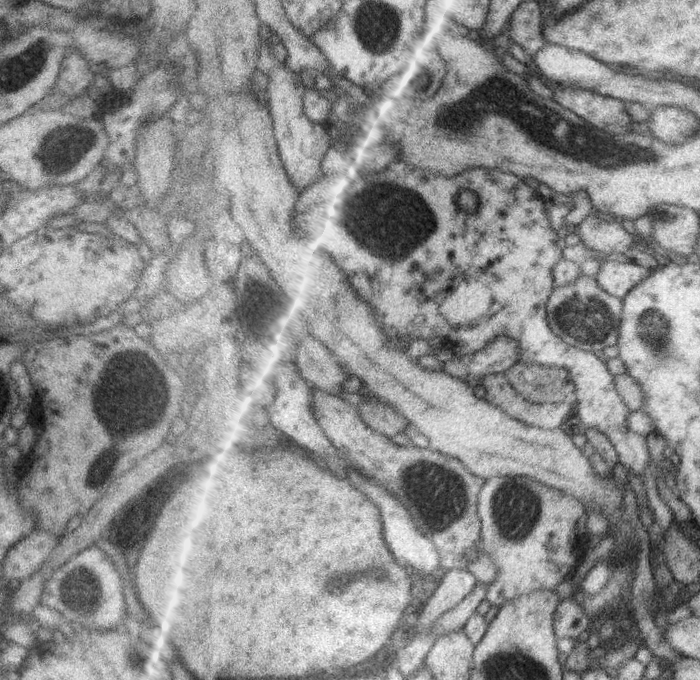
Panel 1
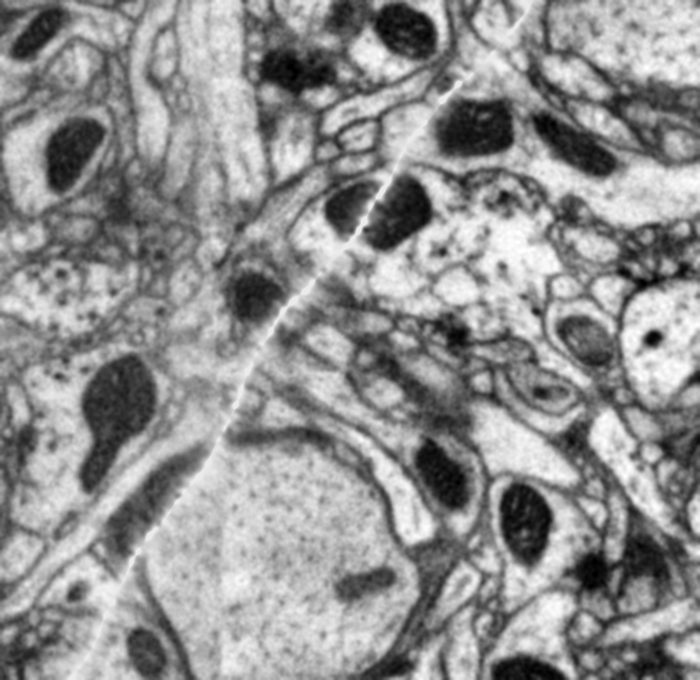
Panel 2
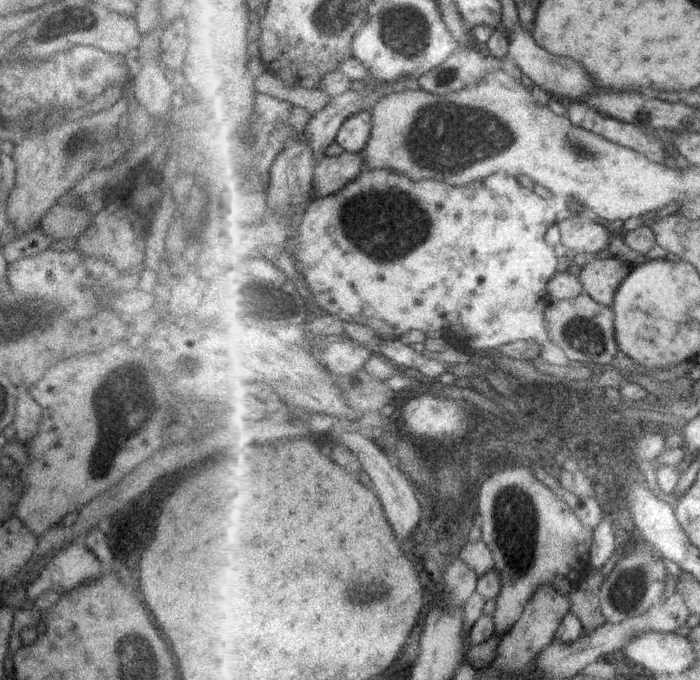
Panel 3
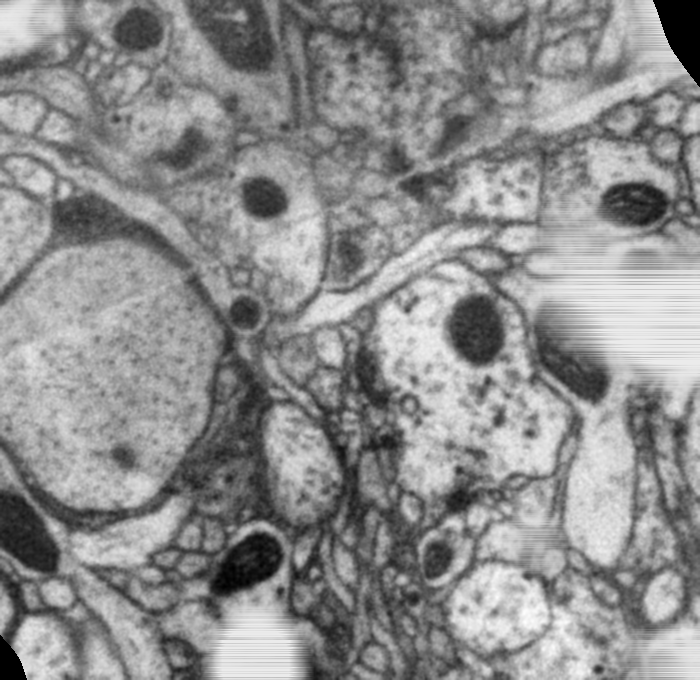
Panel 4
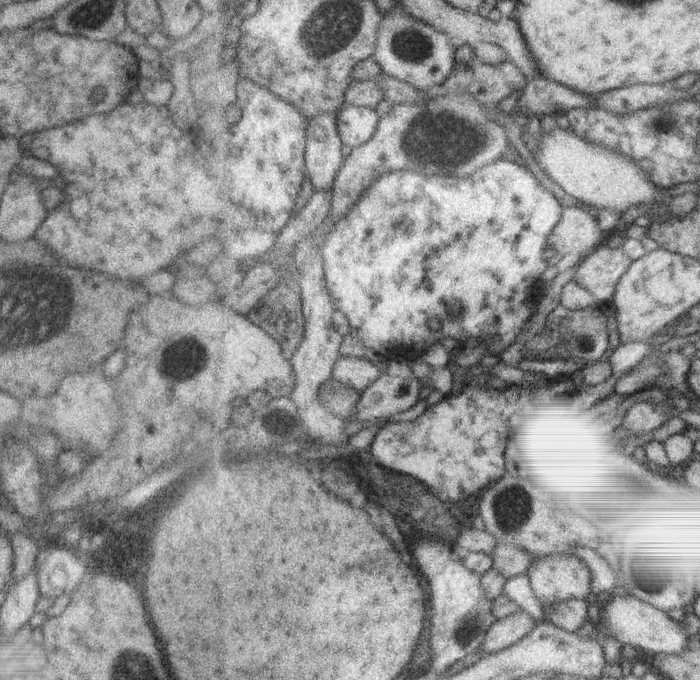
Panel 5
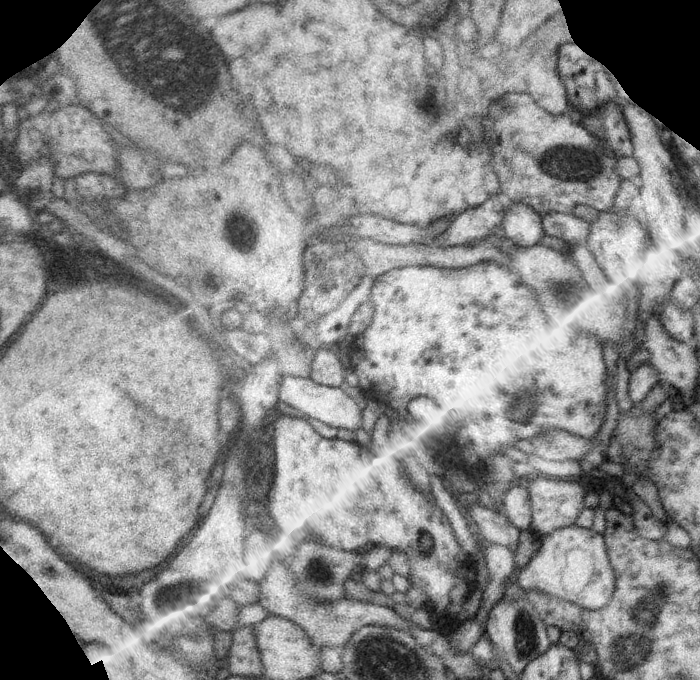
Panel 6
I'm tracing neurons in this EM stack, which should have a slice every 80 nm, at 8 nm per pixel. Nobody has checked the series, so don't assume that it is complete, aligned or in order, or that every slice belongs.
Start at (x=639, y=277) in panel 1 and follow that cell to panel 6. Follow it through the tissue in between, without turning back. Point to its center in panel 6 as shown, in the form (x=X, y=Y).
(x=557, y=504)

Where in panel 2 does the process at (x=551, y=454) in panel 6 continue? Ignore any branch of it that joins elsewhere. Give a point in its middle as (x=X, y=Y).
(x=594, y=244)

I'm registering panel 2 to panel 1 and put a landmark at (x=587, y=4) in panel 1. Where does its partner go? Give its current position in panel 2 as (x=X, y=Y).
(x=589, y=12)

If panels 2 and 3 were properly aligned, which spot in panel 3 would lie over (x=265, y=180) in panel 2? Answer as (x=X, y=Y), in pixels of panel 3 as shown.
(x=268, y=177)

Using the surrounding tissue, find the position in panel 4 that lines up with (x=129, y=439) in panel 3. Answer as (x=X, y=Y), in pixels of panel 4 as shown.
(x=165, y=175)

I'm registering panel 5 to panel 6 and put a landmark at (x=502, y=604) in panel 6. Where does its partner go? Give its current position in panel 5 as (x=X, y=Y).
(x=622, y=365)

